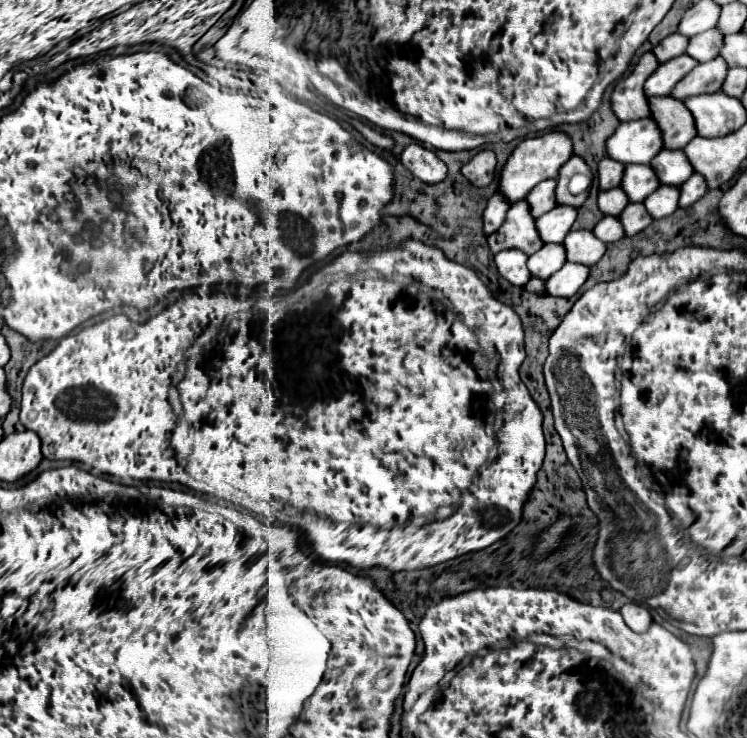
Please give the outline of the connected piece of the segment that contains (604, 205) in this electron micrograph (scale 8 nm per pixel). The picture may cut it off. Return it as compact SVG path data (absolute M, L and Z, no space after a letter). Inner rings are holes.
M620 186L612 188L612 190L602 190L598 194L598 208L604 214L620 214L624 208L628 206L628 196L624 194L624 190Z

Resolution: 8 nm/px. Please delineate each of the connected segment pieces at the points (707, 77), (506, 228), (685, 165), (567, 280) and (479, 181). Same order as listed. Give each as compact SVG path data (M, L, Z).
M718 56L710 62L698 64L688 76L684 76L684 80L680 80L676 84L676 88L672 90L672 96L686 100L688 96L718 92L726 80L728 70L730 68L722 56Z
M518 200L516 204L510 204L510 210L500 230L488 236L488 246L492 254L508 248L518 248L526 254L534 254L544 246L536 228L536 220L526 200Z
M662 150L650 162L650 166L656 170L656 176L660 178L662 184L672 184L672 186L684 184L694 174L692 162L684 154L684 150Z
M566 262L556 274L552 274L546 282L546 294L550 296L564 296L570 298L574 296L580 286L588 280L590 268L584 264L574 264L574 262Z
M482 150L468 164L464 164L460 168L460 172L474 186L484 188L484 186L488 186L494 180L494 176L496 176L496 164L498 164L496 162L496 154L492 150Z

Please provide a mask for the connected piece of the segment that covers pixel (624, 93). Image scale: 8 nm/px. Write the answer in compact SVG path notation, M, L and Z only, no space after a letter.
M646 52L642 54L632 74L616 84L614 94L612 94L612 110L622 122L648 116L650 106L648 106L648 96L644 92L644 82L658 66L660 64L654 52Z

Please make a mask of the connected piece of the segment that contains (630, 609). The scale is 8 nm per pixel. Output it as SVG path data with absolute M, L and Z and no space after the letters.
M628 602L628 604L624 604L624 606L620 608L620 612L622 612L626 624L628 624L632 630L636 630L636 632L648 630L648 626L650 626L650 622L652 622L652 616L650 616L648 608L642 606L642 604Z

